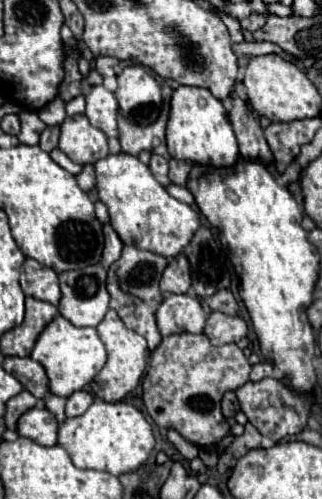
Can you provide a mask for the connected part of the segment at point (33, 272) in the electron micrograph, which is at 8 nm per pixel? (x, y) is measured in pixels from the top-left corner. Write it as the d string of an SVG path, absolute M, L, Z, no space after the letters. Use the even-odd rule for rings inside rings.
M25 259L21 267L21 289L25 295L57 305L61 299L57 273L33 259Z

